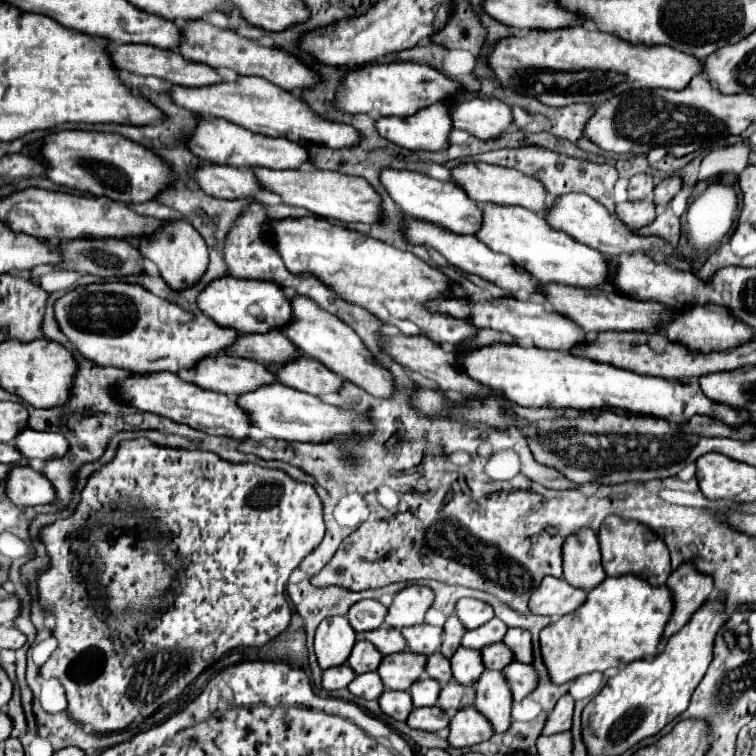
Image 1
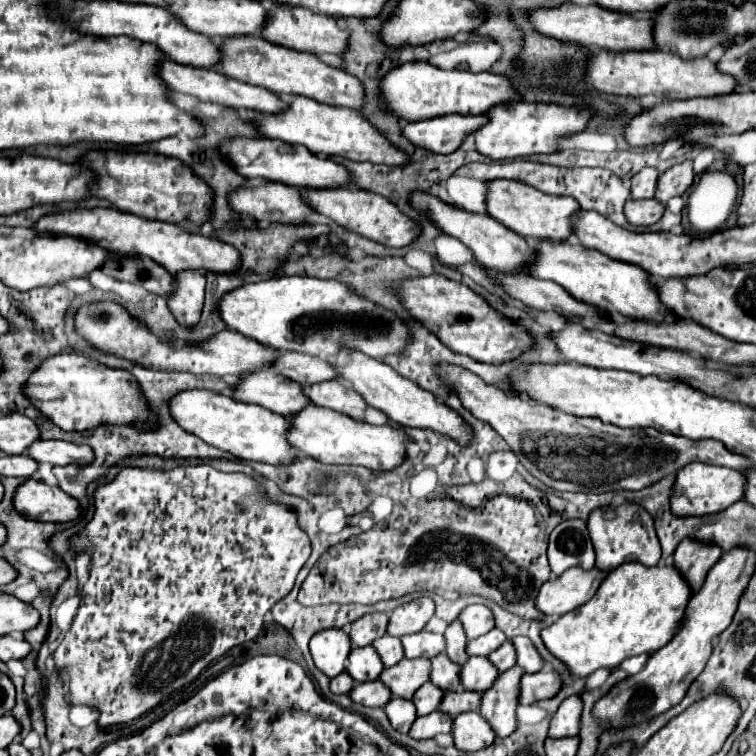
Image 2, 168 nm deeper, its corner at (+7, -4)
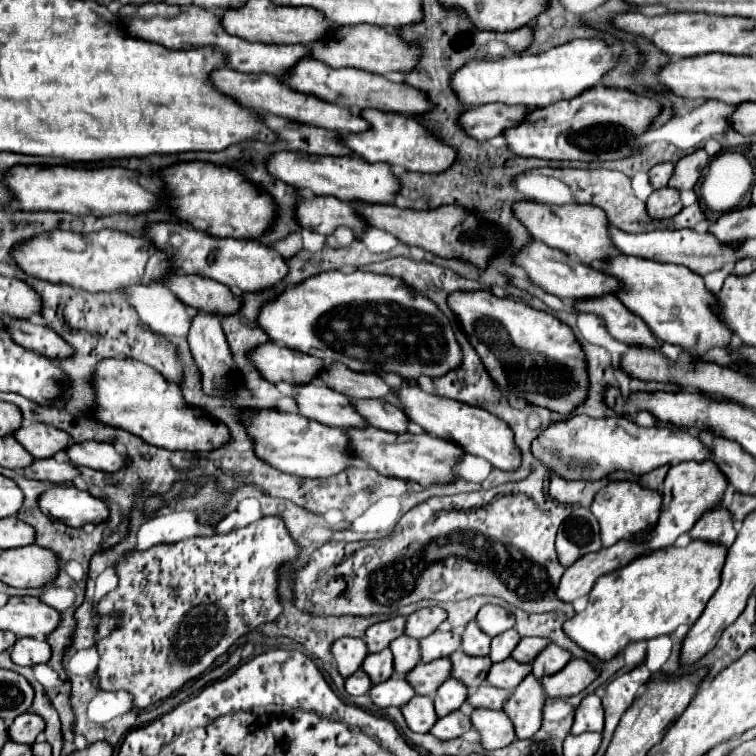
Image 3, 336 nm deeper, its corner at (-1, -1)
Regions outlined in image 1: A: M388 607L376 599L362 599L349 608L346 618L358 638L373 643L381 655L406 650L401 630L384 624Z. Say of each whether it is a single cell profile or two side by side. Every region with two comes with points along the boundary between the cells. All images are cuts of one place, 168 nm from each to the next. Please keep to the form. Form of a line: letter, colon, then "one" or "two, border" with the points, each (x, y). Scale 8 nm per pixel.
A: two, border (384, 624), (371, 630), (356, 632)

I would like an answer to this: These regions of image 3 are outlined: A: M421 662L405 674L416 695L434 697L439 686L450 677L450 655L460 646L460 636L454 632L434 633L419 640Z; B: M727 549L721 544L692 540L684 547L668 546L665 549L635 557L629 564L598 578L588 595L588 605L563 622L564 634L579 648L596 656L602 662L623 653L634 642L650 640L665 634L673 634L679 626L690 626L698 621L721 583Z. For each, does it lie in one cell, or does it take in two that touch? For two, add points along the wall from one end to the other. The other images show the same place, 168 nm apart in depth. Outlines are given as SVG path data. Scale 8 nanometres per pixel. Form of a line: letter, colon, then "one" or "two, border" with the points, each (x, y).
A: two, border (448, 657), (438, 657), (427, 662), (421, 661)
B: one

